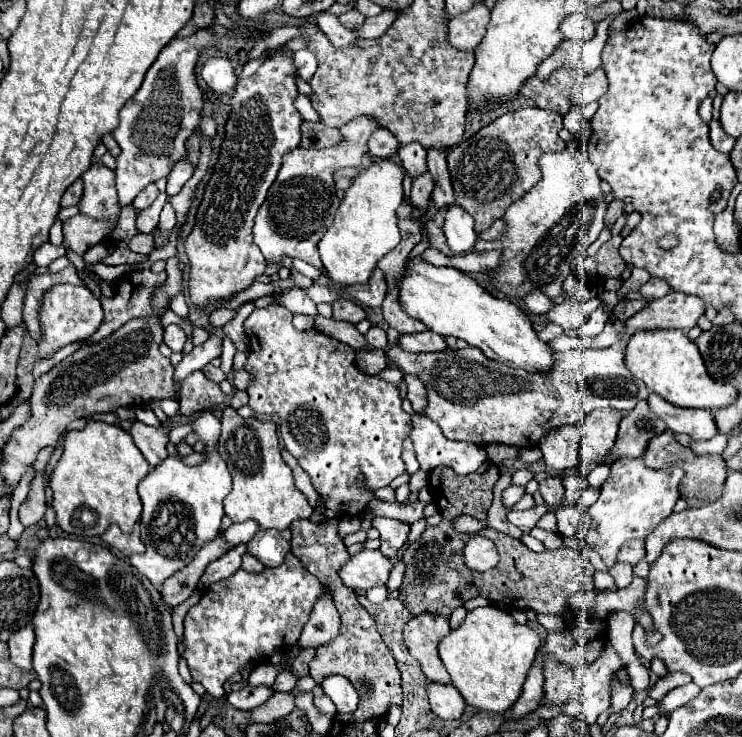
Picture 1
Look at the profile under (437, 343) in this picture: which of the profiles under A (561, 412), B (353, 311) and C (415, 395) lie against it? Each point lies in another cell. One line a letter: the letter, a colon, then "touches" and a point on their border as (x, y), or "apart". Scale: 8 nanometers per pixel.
A: touches (421, 351)
B: apart
C: apart

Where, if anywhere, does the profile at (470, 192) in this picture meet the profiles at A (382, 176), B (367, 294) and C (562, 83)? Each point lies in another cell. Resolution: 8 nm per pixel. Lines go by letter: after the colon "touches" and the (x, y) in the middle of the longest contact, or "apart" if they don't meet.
A: apart
B: apart
C: touches (549, 110)

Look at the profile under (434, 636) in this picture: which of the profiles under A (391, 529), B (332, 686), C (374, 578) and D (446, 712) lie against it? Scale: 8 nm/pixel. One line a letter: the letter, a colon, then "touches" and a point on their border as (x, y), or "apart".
A: apart
B: apart
C: apart
D: touches (440, 682)

